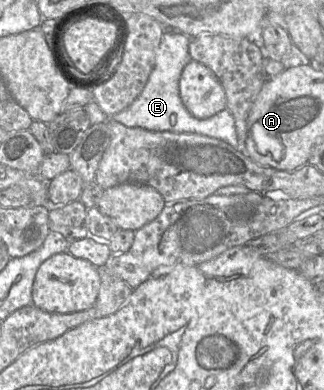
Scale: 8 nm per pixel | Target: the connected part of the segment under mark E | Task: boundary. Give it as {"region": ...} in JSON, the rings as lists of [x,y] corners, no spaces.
{"region":[[[164,29],[157,50],[154,68],[140,95],[123,111],[113,115],[113,119],[126,127],[140,127],[150,131],[171,131],[175,133],[196,133],[221,139],[234,148],[238,147],[235,119],[228,109],[206,119],[193,117],[185,108],[179,94],[179,79],[184,67],[192,60],[188,45],[190,37]]]}

